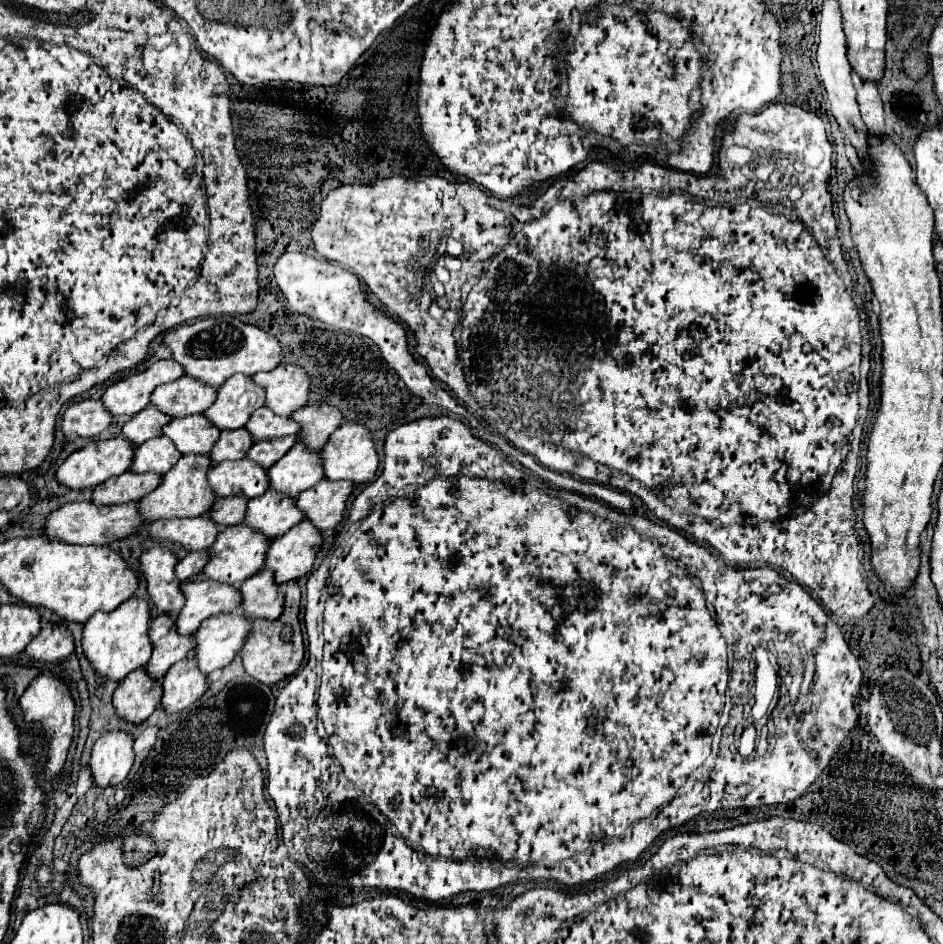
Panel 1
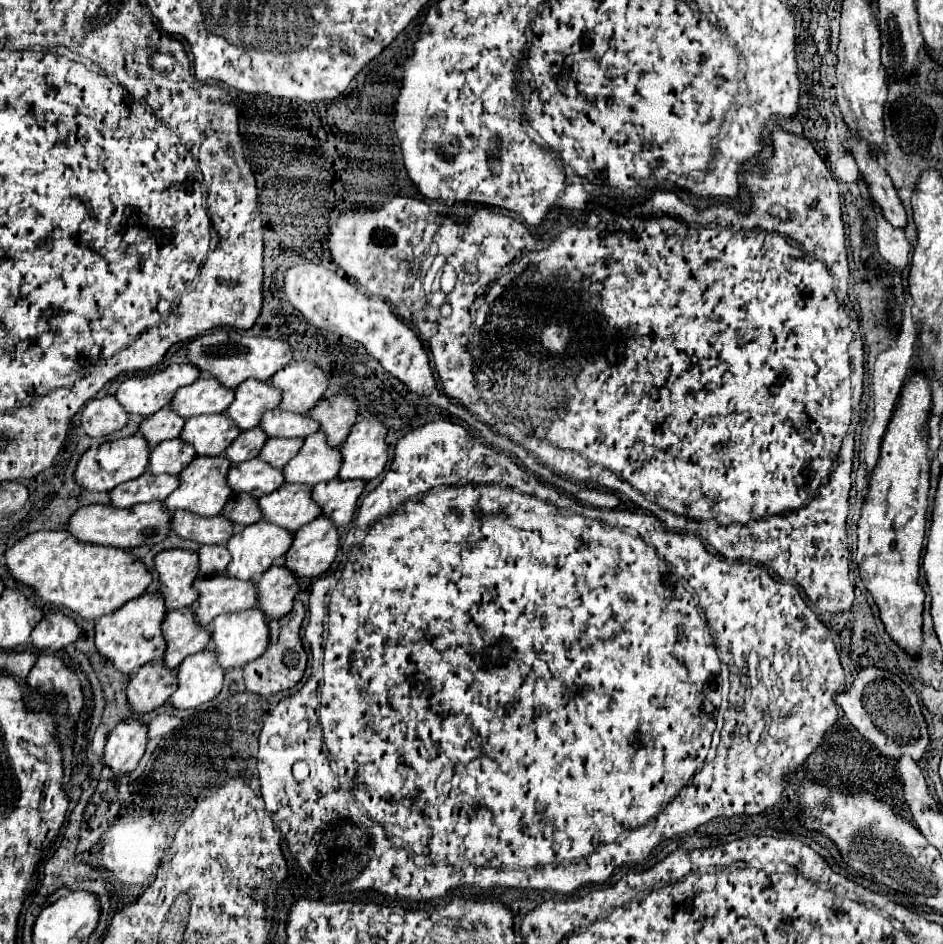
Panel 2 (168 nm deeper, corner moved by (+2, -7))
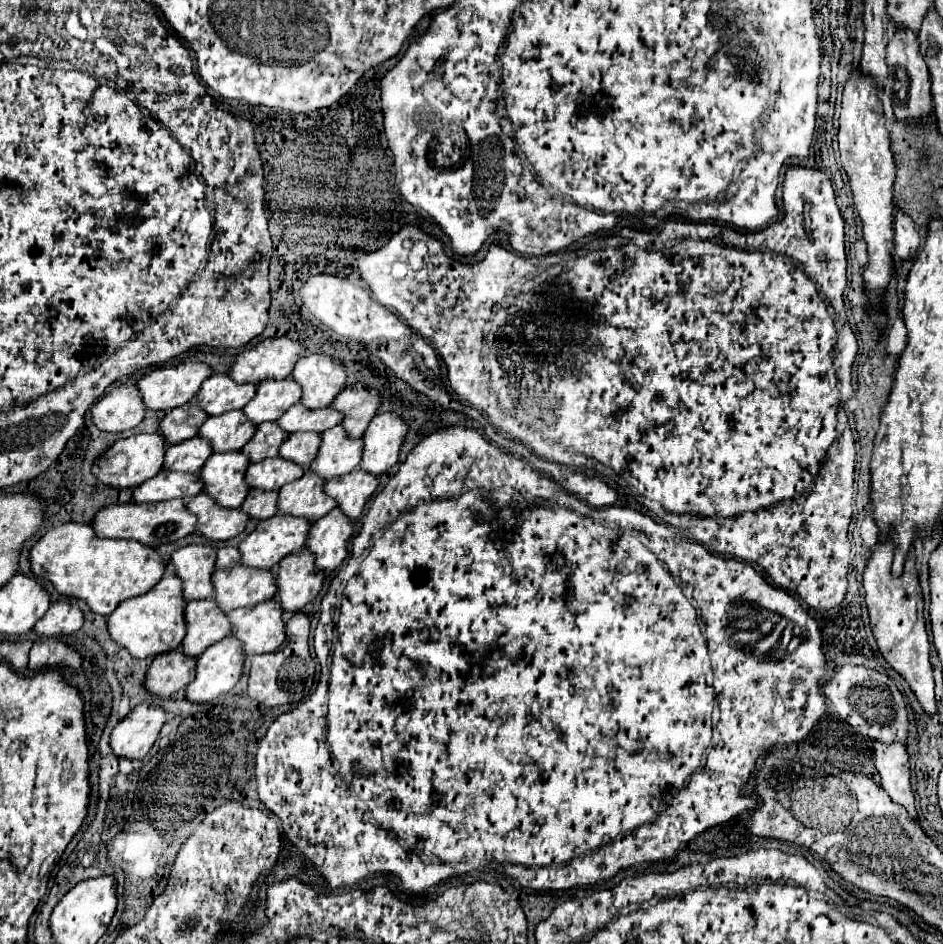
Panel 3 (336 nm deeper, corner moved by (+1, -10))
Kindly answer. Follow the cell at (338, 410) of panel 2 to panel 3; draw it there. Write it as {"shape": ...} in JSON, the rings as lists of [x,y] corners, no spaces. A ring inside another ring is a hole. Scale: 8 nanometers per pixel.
{"shape":[[[357,382],[357,384],[347,386],[343,392],[339,392],[331,408],[345,414],[345,420],[341,424],[345,426],[347,434],[353,438],[361,438],[371,418],[375,416],[379,404],[381,400],[379,400],[377,388]]]}

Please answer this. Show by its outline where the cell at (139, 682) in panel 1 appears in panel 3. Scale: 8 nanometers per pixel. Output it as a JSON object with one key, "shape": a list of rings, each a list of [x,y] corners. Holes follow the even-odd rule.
{"shape":[[[181,650],[161,654],[151,662],[147,670],[145,688],[151,694],[169,698],[175,692],[183,692],[189,686],[189,682],[195,678],[195,668],[197,668],[197,658],[185,658]]]}

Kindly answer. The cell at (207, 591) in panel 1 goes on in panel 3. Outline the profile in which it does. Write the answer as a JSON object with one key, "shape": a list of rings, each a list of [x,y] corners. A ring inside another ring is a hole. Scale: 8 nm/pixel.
{"shape":[[[245,564],[215,570],[215,600],[223,612],[255,606],[277,592],[277,580],[271,570],[249,570]]]}

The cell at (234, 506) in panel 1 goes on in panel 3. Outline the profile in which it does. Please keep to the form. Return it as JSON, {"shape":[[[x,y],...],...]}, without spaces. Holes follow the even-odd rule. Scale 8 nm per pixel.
{"shape":[[[253,488],[253,490],[247,494],[247,498],[245,498],[241,510],[247,512],[251,518],[267,520],[267,518],[271,518],[273,514],[277,514],[277,498],[279,498],[277,492],[267,492],[267,490],[257,490],[257,488]]]}

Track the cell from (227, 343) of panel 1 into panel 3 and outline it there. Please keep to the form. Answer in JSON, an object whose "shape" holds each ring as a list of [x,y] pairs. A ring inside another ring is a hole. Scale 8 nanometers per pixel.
{"shape":[[[267,338],[237,356],[229,376],[239,384],[257,384],[267,378],[289,378],[293,366],[305,356],[305,346],[291,338]]]}

